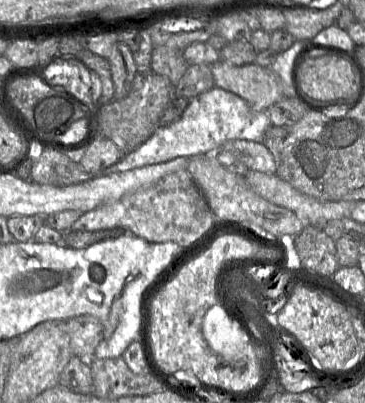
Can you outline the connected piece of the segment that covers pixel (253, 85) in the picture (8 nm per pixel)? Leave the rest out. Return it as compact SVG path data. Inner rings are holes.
M220 59L211 65L211 71L216 87L238 95L254 111L268 111L272 105L283 98L282 82L270 67L262 67L255 63L234 66Z

